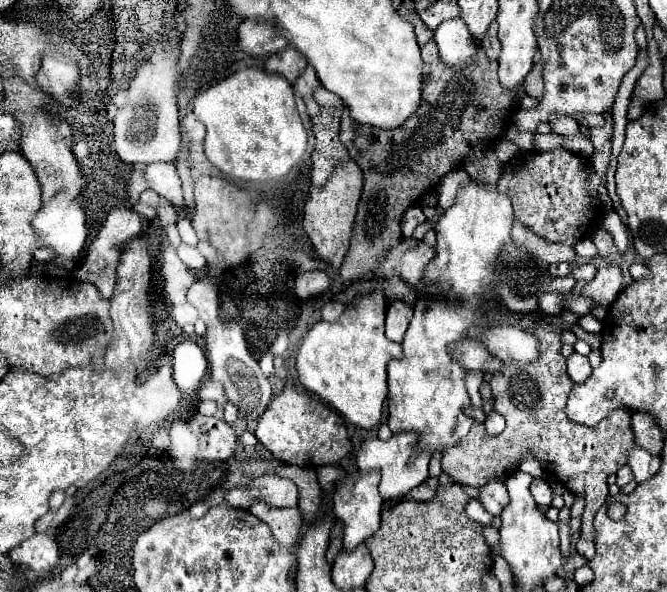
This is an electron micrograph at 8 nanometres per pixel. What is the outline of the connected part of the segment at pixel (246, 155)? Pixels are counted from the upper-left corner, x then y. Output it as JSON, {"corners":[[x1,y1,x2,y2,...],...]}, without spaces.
{"corners":[[253,67,241,69,199,93,193,103,193,113,207,127,207,159,233,179,281,179,305,155,307,131,297,113,293,89,281,75,271,75]]}

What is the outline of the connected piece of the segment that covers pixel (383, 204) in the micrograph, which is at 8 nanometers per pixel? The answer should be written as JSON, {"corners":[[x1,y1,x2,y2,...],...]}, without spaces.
{"corners":[[429,41,421,49,421,57,425,61,423,99,421,99,417,113,411,115,403,127,393,129,393,131,383,131,383,129,371,129,367,125,355,125,349,119,347,109,341,117,341,135,339,137,345,143,345,147,349,149,351,159,357,161,357,165,361,167,363,181,365,181,349,253,345,255,345,261,341,265,341,279,345,279,345,281,365,277,367,273,371,273,379,267,379,261,387,253,387,249,401,241,401,217,403,217,405,209,411,207,413,203,417,203,419,197,431,193,439,185,439,181,443,179,445,173,457,169,475,143,489,141,489,139,493,141,497,135,501,135,501,131,509,125,511,113,515,109,513,107,515,99,509,93,505,93,505,89,501,87,501,83,497,79,497,63,487,59,483,49,479,49,473,63,469,63,465,67,445,67,445,63,441,63,441,59,437,55,435,41]]}

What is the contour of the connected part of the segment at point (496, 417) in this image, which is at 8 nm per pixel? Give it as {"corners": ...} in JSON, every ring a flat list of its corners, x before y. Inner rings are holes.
{"corners":[[491,411,485,419,485,429,489,435,499,435,505,429,505,419,497,411]]}

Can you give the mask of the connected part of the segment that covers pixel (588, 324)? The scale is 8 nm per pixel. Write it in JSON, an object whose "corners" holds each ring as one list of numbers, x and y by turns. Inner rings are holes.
{"corners":[[592,314,580,317,579,320,582,320,582,325,587,331,592,331,592,333,599,333,603,330,603,322,598,320]]}

